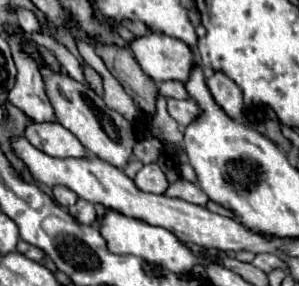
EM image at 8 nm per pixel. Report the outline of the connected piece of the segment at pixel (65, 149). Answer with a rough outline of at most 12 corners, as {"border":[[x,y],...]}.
{"border":[[30,121],[24,137],[52,157],[84,157],[58,121]]}

